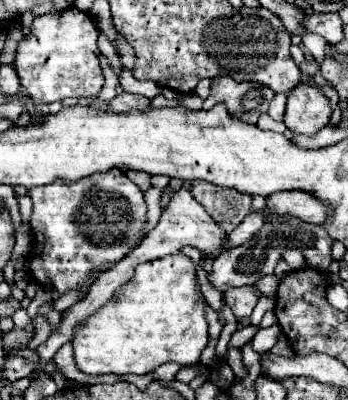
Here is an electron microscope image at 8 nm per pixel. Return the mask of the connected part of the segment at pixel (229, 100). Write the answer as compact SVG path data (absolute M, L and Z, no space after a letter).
M219 75L215 79L211 79L211 93L209 97L203 101L203 109L211 109L213 105L217 103L225 103L227 105L227 111L235 117L235 119L241 119L245 123L257 123L257 119L267 113L267 107L269 107L269 101L275 97L273 89L271 87L265 87L261 83L253 83L253 81L241 81L237 83L235 79L229 79L227 75Z

